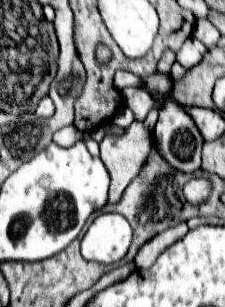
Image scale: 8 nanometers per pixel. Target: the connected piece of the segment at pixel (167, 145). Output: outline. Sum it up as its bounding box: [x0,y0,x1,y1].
[154,94,202,172]

